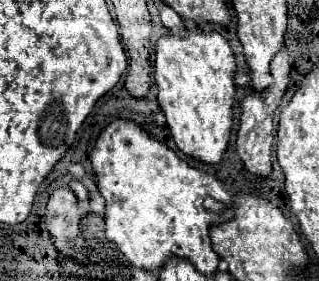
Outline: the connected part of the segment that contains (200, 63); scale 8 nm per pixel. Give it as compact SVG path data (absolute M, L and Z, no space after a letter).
M185 29L185 37L167 33L157 41L155 53L155 83L159 87L159 107L167 117L169 133L177 149L201 163L217 165L223 159L231 137L233 107L235 107L235 59L229 43L217 31Z

